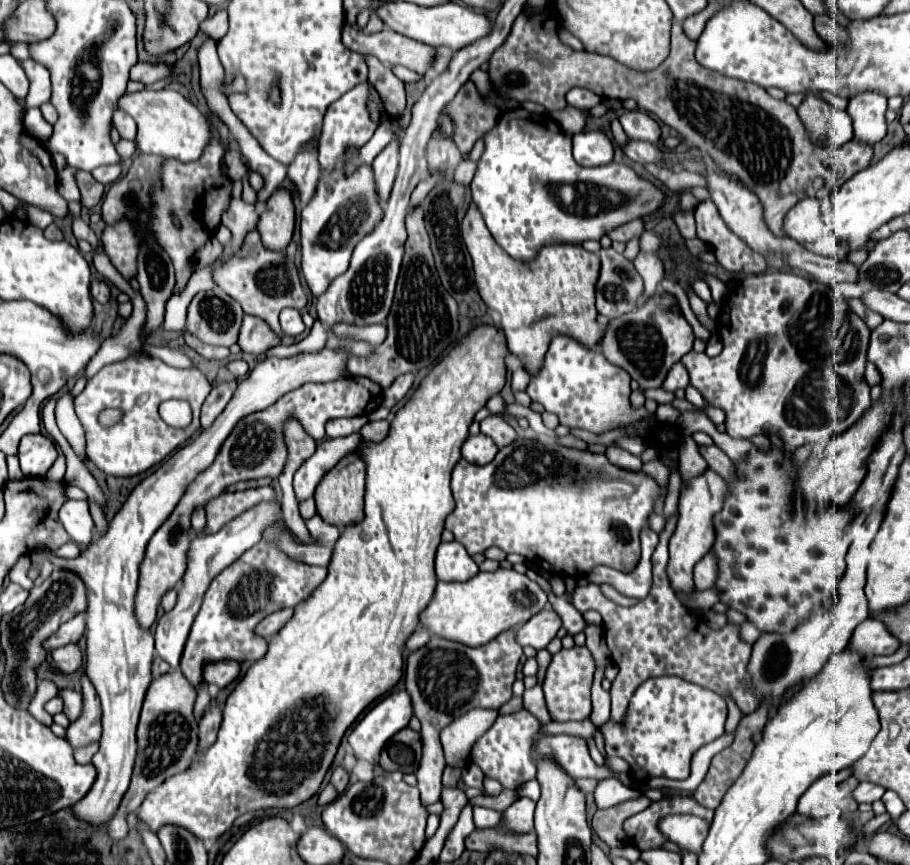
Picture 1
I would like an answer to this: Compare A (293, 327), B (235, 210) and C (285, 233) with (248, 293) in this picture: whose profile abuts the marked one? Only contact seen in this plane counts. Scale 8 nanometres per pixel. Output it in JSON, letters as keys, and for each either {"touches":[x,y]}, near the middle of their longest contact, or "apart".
{"A":{"touches":[279,316]},"B":{"touches":[243,239]},"C":{"touches":[264,245]}}

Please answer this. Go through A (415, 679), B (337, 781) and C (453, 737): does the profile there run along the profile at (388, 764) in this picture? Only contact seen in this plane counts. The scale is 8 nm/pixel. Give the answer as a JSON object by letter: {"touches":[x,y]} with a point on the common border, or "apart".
{"A":{"touches":[421,752]},"B":"apart","C":"apart"}

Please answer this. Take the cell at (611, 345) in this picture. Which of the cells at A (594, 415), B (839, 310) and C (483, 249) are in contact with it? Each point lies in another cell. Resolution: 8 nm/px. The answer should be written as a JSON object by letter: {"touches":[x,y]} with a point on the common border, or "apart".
{"A":{"touches":[615,364]},"B":{"touches":[685,354]},"C":{"touches":[602,338]}}

